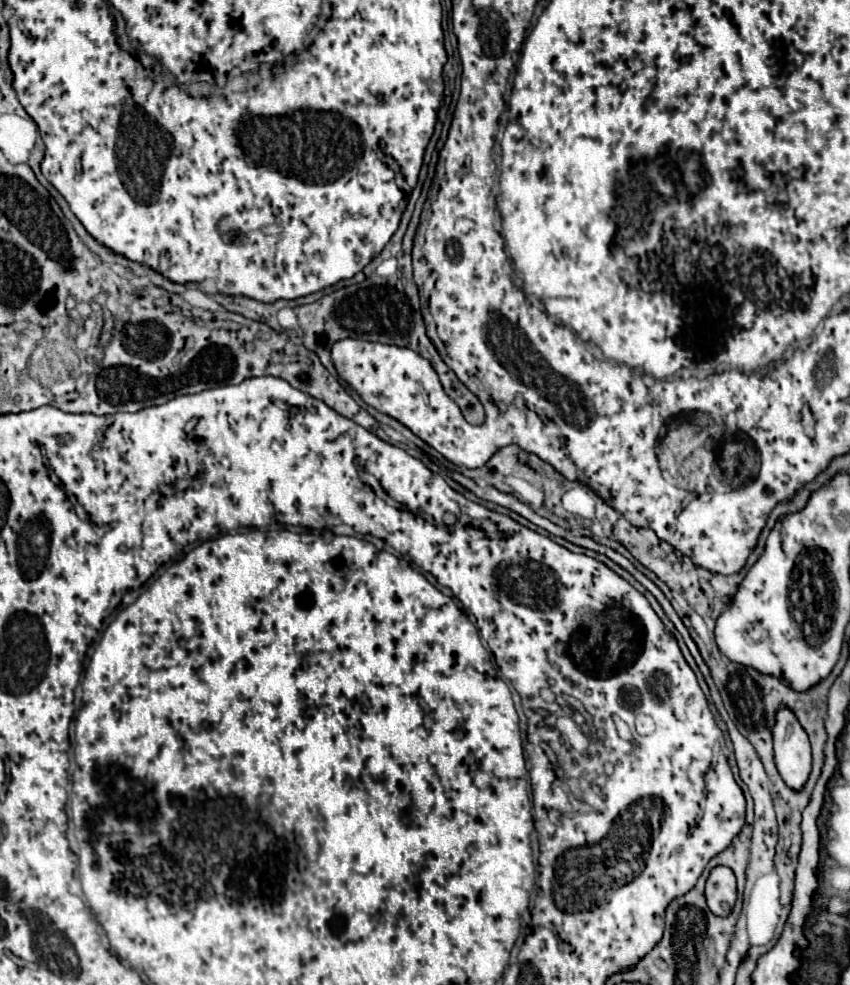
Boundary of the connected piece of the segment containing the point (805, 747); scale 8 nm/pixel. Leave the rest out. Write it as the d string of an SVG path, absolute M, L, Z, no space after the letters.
M781 708L777 712L773 744L777 770L783 782L791 790L801 790L811 772L811 746L807 734L789 708Z

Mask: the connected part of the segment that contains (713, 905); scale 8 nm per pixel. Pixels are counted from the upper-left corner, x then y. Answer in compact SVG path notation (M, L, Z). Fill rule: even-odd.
M717 866L711 870L705 886L705 898L715 916L729 916L735 900L737 900L737 888L735 888L735 874L731 868Z

